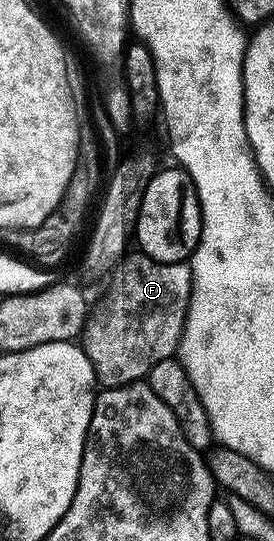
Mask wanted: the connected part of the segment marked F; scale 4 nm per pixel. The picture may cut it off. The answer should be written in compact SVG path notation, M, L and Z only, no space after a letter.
M132 252L112 270L107 278L108 290L101 295L97 305L89 308L82 328L83 351L96 372L97 382L104 387L128 385L132 381L147 378L148 372L158 363L169 360L180 348L184 318L188 315L188 300L192 294L191 264L182 261L162 263L147 257L145 253Z

